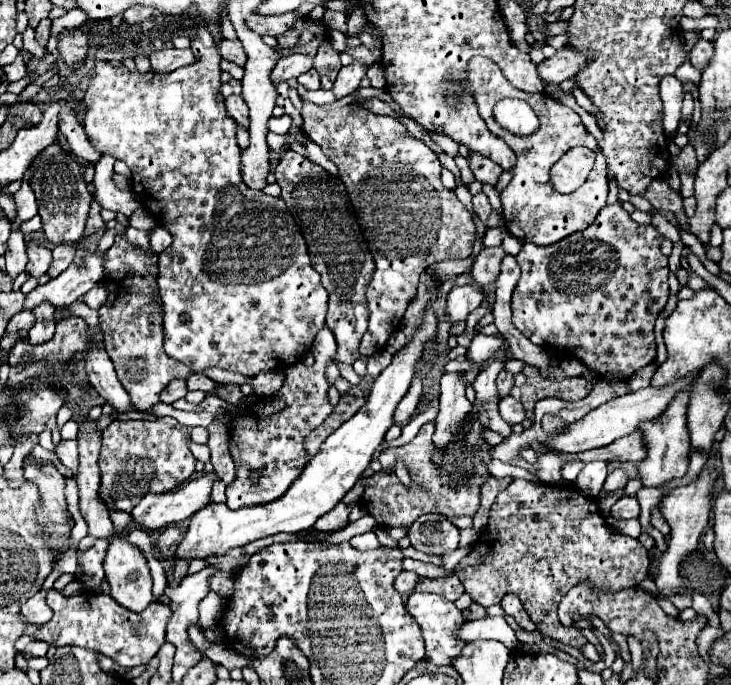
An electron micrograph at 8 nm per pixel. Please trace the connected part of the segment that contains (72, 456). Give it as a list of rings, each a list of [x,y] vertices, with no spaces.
[[[63,441],[55,447],[55,453],[59,457],[59,461],[69,467],[73,473],[77,473],[79,467],[79,451],[77,451],[77,441]]]

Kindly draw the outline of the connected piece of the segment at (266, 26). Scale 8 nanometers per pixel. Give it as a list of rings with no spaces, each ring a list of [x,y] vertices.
[[[287,13],[287,15],[269,15],[269,17],[263,17],[263,15],[249,15],[245,19],[245,25],[259,33],[259,35],[269,35],[269,37],[279,37],[283,35],[287,29],[291,29],[291,25],[299,19],[299,15],[295,13]]]

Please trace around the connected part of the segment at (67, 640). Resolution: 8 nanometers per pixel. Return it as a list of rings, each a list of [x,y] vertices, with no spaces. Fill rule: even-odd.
[[[51,589],[47,593],[47,605],[53,609],[53,619],[39,627],[33,637],[45,641],[53,647],[77,645],[85,649],[93,649],[111,657],[121,667],[137,667],[149,663],[159,647],[165,643],[165,627],[171,609],[163,603],[153,601],[143,613],[131,613],[123,609],[115,599],[109,595],[85,591],[75,597],[65,597],[59,591]]]

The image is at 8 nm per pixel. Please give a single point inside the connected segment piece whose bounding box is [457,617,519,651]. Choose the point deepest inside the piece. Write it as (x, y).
(491, 627)

